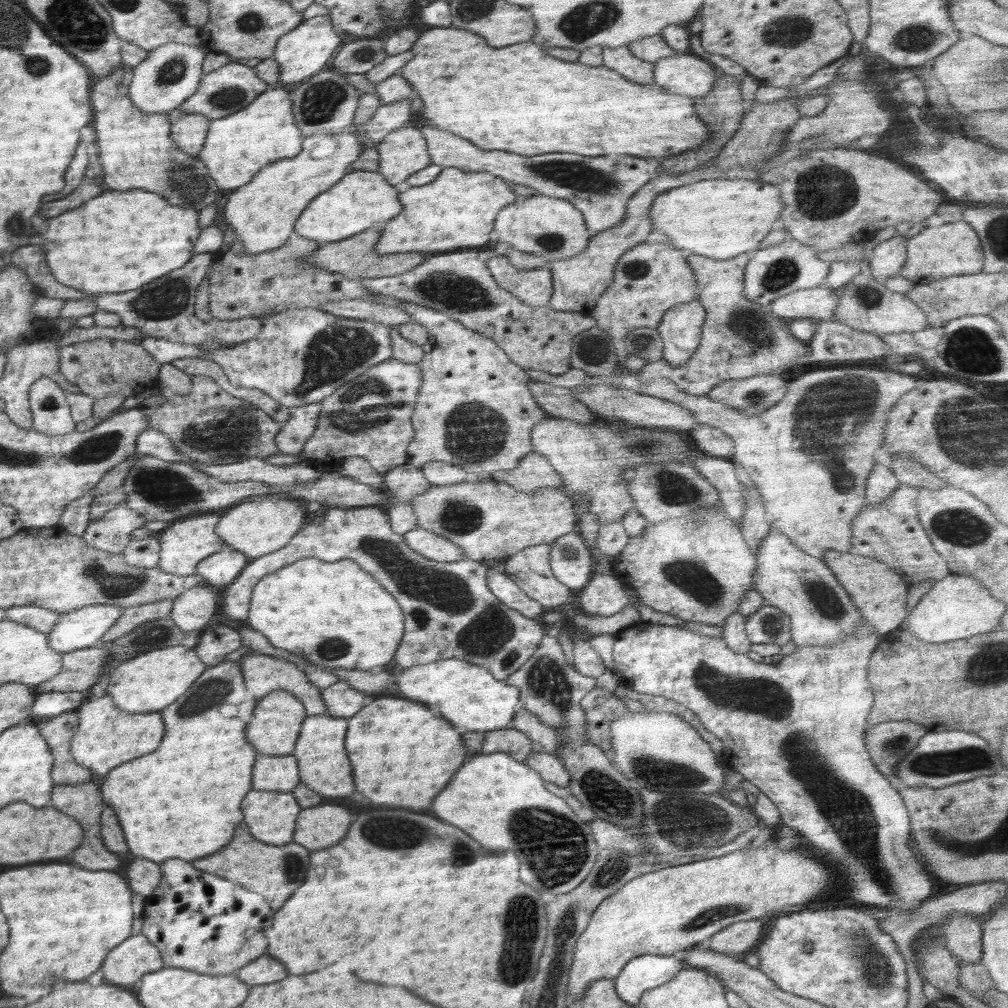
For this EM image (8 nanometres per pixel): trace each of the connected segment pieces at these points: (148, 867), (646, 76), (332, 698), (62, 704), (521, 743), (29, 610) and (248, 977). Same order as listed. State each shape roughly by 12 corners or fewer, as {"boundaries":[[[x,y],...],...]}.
{"boundaries":[[[135,858],[128,883],[138,895],[149,896],[160,884],[160,865]],[[628,45],[603,47],[603,65],[638,84],[655,84],[655,63]],[[346,680],[322,690],[324,714],[346,719],[373,697]],[[44,692],[35,699],[31,719],[76,711],[85,692]],[[508,727],[486,732],[482,753],[504,752],[524,763],[533,754],[524,732]],[[40,605],[6,609],[7,620],[50,633],[62,612]],[[262,955],[236,976],[252,987],[288,976],[282,962]]]}

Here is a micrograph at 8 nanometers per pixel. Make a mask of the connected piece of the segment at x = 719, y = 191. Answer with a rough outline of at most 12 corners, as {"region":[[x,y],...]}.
{"region":[[702,180],[648,216],[676,250],[756,251],[784,211],[780,187]]}

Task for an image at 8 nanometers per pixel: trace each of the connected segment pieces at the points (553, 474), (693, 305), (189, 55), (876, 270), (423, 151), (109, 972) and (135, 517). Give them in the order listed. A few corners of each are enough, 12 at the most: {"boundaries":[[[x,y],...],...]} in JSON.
{"boundaries":[[[534,451],[488,476],[517,491],[565,490],[548,458]],[[692,299],[656,328],[663,358],[678,367],[701,339],[705,308]],[[168,42],[131,68],[130,97],[146,113],[180,108],[210,51]],[[906,235],[880,242],[868,261],[874,279],[899,276],[906,264]],[[420,128],[394,129],[374,147],[395,187],[431,162]],[[142,933],[124,940],[108,960],[110,984],[134,984],[162,969],[156,946]],[[128,506],[92,519],[82,537],[122,553],[147,521]]]}

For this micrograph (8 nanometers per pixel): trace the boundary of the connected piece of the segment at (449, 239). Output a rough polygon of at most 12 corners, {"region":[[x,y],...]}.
{"region":[[454,167],[398,194],[374,251],[446,252],[492,240],[518,200]]}

